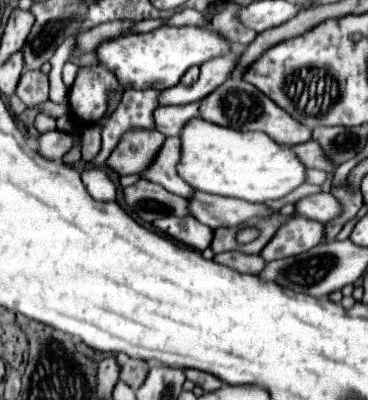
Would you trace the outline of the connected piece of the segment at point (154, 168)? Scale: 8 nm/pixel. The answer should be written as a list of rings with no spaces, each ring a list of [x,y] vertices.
[[[166,137],[162,147],[158,149],[154,161],[140,173],[142,179],[152,181],[162,185],[164,189],[180,195],[180,197],[190,197],[194,191],[188,183],[184,183],[178,173],[176,173],[176,163],[180,159],[180,139],[178,137]]]

